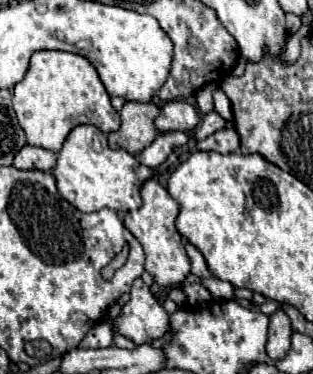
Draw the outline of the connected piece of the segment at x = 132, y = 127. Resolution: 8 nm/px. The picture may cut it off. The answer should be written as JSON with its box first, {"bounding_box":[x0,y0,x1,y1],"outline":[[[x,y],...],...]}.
{"bounding_box":[108,103,158,155],"outline":[[[124,103],[120,117],[122,125],[118,131],[108,135],[108,143],[112,149],[126,149],[132,155],[138,155],[144,147],[148,147],[158,131],[154,127],[154,119],[158,115],[158,107],[154,103]]]}

